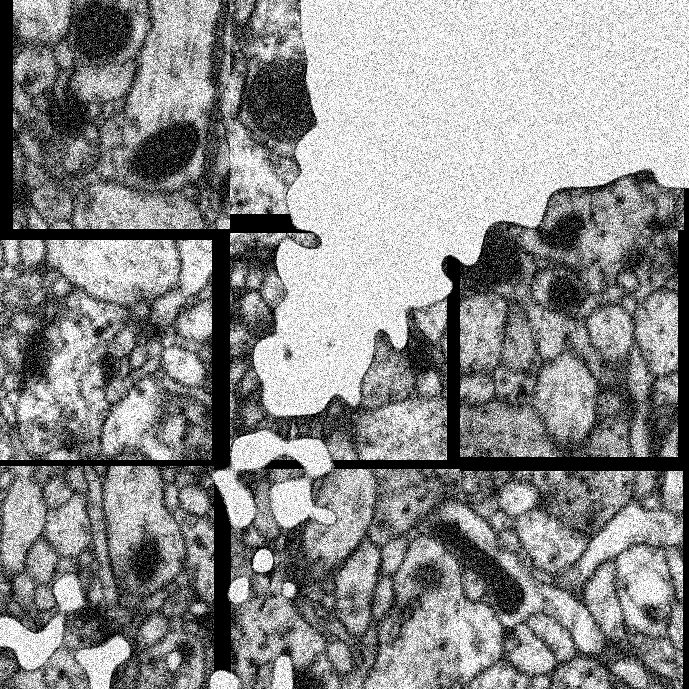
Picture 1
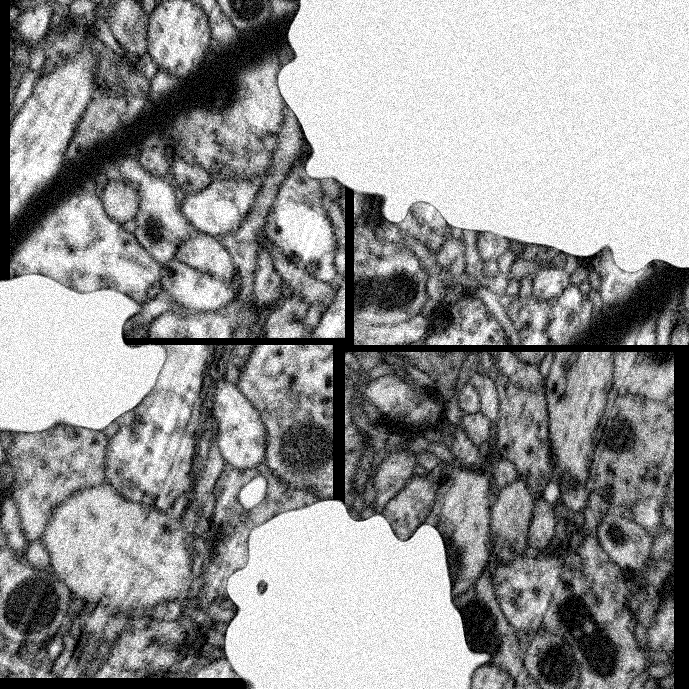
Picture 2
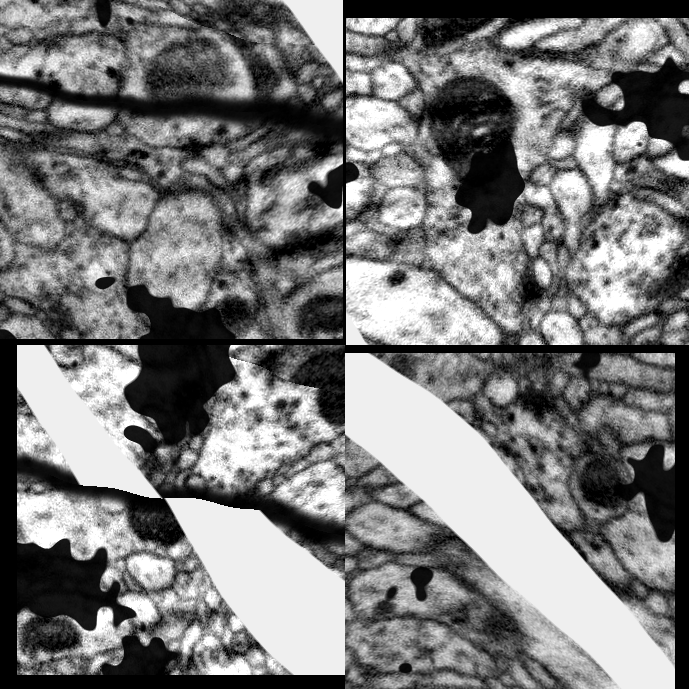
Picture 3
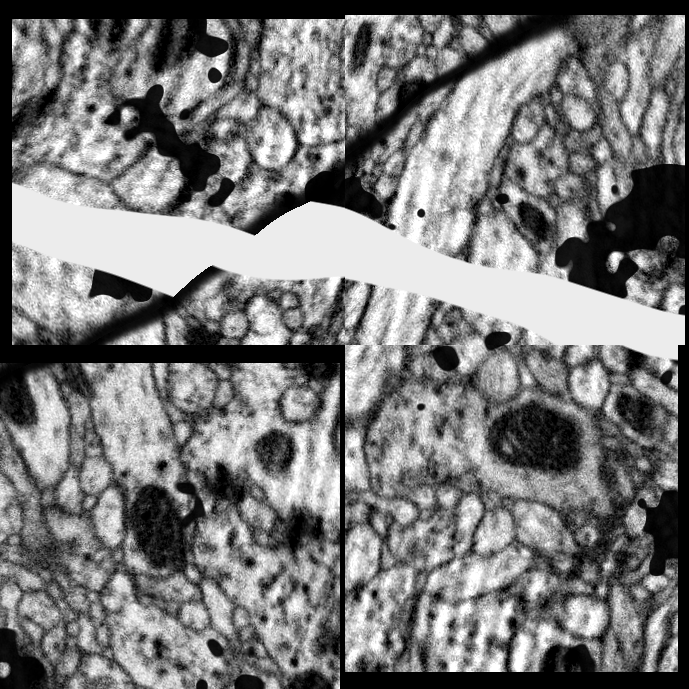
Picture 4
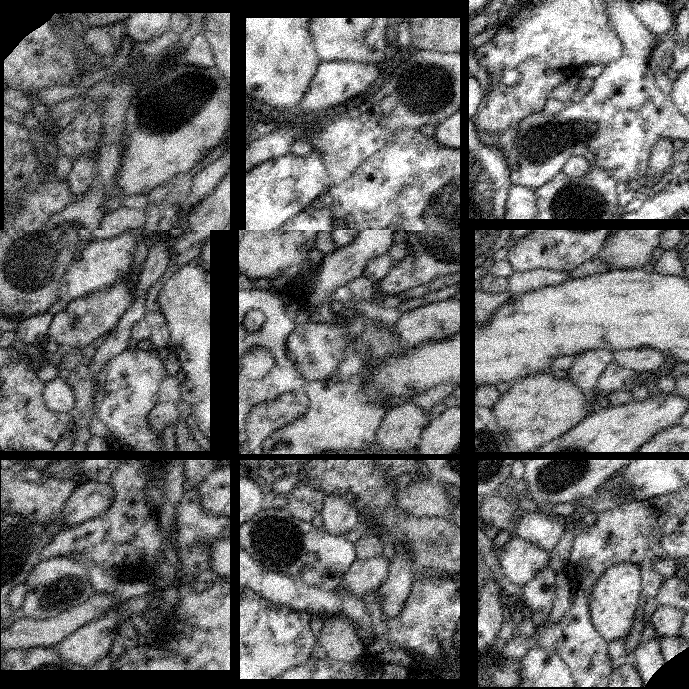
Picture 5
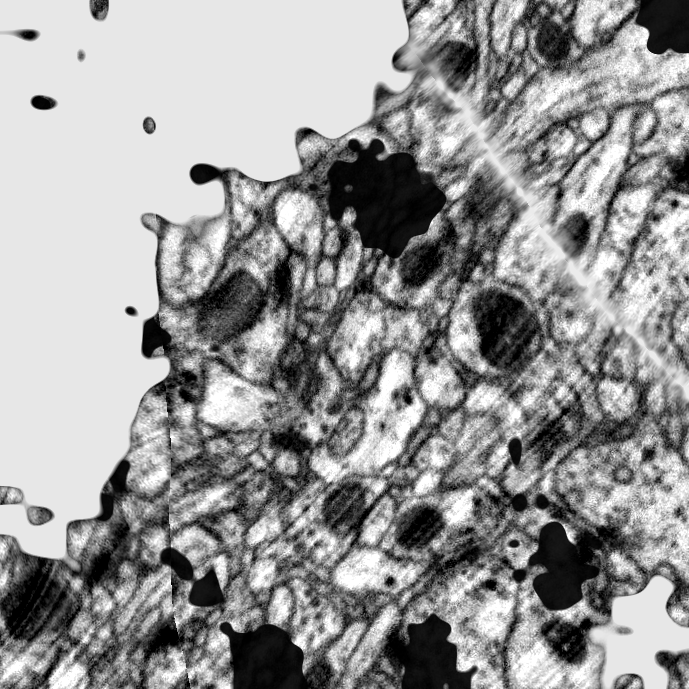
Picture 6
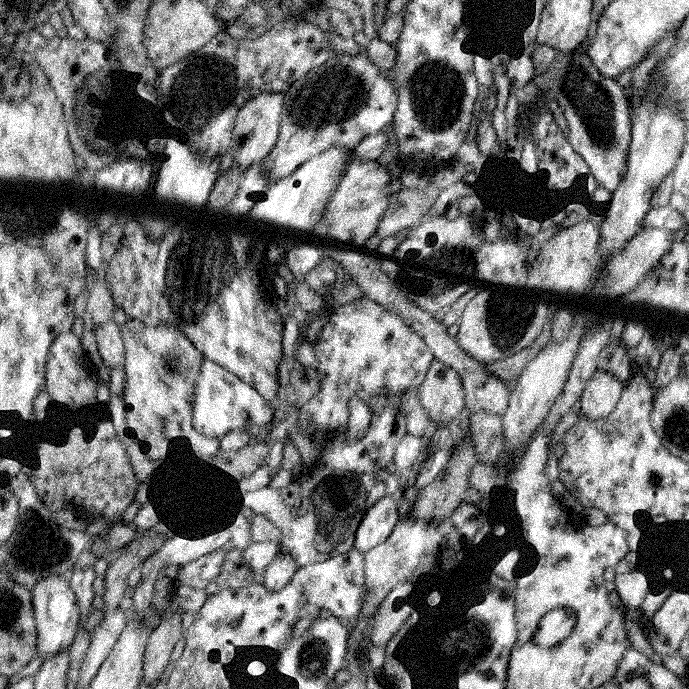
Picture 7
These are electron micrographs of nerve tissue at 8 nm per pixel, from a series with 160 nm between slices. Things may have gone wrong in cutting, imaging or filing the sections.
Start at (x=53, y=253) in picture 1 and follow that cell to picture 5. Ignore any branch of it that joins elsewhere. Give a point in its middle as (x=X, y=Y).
(x=263, y=29)

